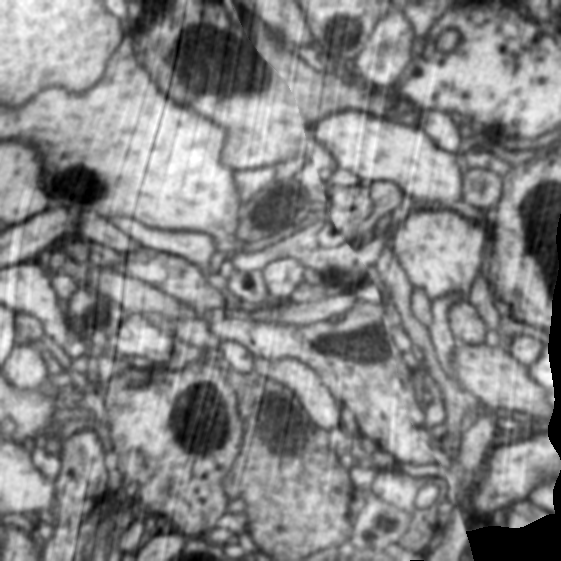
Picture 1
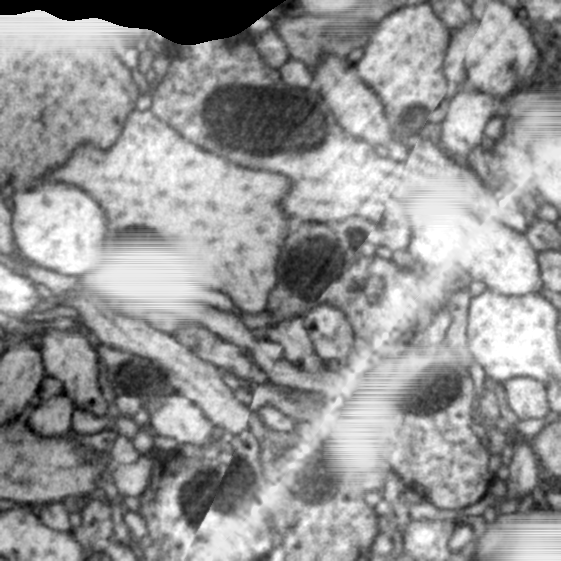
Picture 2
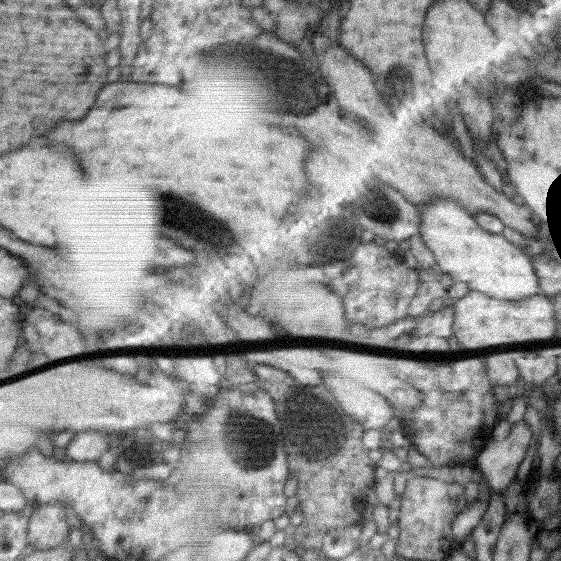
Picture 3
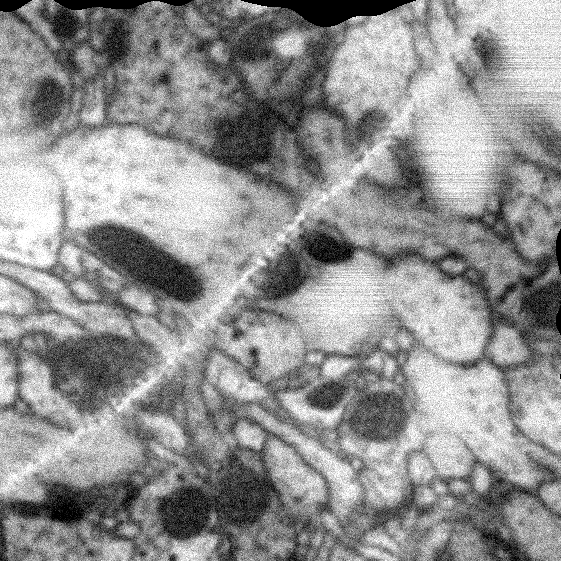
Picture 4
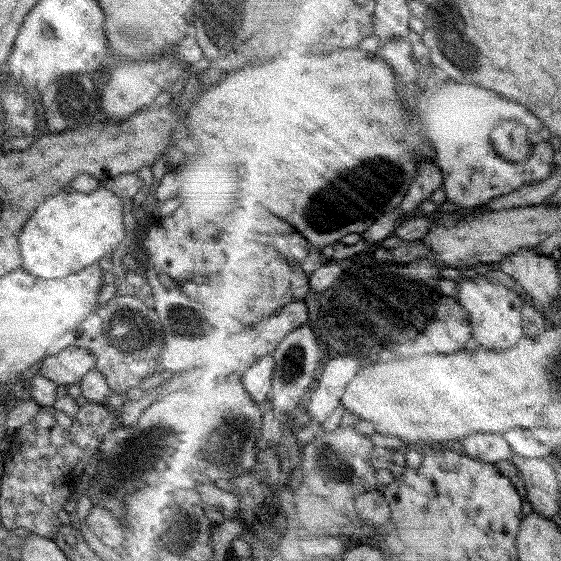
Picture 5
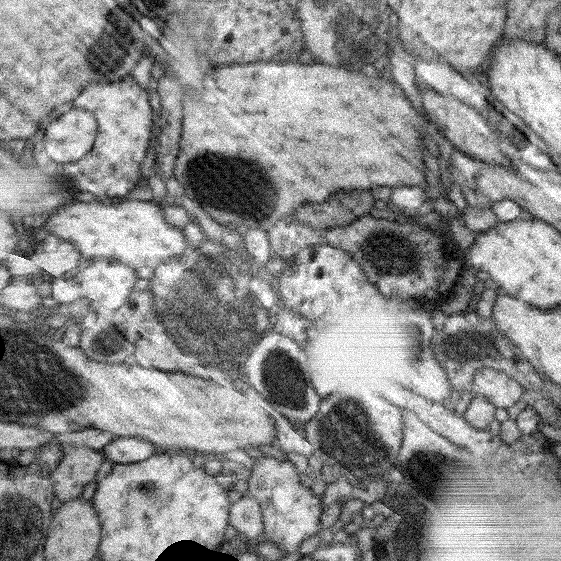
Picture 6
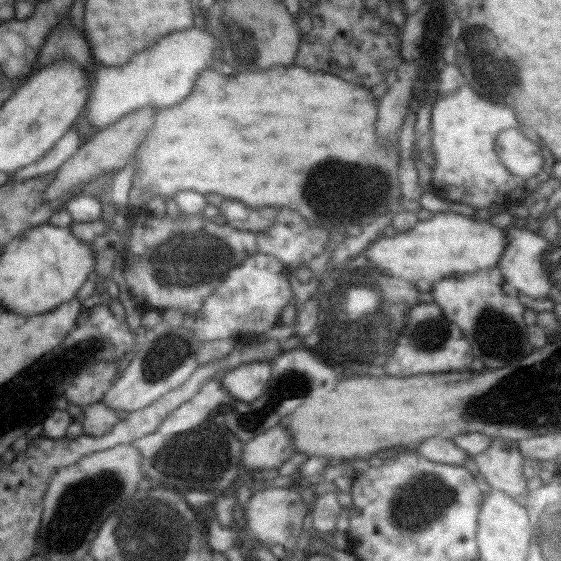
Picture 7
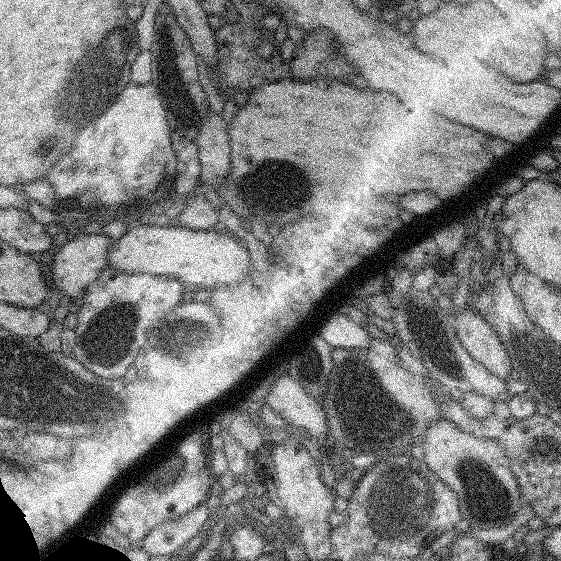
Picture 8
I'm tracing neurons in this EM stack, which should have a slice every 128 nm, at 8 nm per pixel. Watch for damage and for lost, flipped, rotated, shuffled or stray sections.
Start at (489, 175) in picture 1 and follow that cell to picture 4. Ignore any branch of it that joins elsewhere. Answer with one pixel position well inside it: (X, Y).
(506, 349)

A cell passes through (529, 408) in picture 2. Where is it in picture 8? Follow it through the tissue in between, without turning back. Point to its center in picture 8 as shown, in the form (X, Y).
(482, 344)

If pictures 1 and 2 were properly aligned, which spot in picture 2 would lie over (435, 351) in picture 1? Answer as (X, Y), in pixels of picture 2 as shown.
(504, 427)

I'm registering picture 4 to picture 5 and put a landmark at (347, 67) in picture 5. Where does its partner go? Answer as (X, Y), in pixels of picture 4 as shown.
(138, 148)

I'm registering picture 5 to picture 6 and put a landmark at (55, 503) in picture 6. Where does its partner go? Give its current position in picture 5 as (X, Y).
(556, 507)

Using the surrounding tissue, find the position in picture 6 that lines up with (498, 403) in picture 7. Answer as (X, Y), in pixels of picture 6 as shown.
(85, 397)

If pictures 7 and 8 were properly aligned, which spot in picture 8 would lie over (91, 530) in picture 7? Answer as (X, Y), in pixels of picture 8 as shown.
(459, 495)

